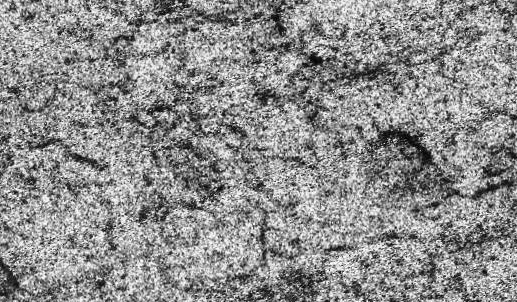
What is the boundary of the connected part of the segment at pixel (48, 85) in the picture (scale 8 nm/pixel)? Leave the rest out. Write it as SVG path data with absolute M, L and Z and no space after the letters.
M43 81L43 83L39 83L39 87L35 89L35 97L27 103L27 109L29 109L29 111L39 111L39 109L43 109L43 107L49 103L49 99L53 97L53 93L55 93L55 83L53 83L53 81Z

